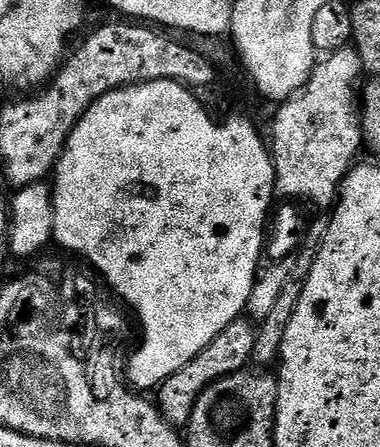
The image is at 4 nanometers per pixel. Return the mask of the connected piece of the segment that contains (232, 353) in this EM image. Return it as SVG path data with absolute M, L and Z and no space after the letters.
M245 316L237 317L232 323L228 323L228 327L224 327L220 335L216 335L216 339L208 348L200 351L200 355L193 357L180 371L176 371L176 375L162 382L160 386L162 416L175 427L189 426L190 416L207 387L228 375L243 372L253 362L257 335L255 322Z

